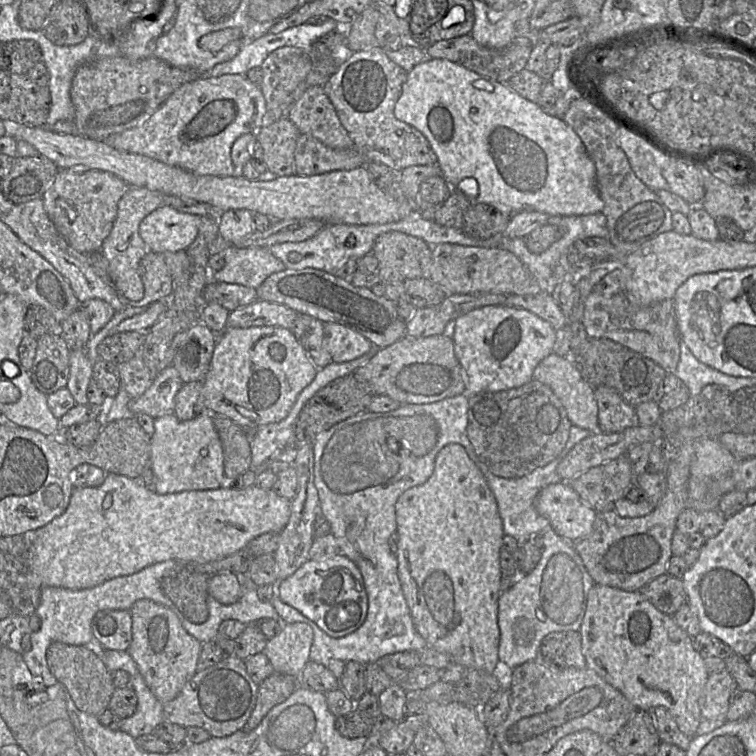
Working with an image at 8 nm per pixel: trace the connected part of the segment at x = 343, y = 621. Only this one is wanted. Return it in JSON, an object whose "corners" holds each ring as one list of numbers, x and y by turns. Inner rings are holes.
{"corners":[[340,553,321,561,309,559,291,576,282,580,277,591,282,602,297,609,334,638,356,631,368,613,368,597,362,574,353,561]]}

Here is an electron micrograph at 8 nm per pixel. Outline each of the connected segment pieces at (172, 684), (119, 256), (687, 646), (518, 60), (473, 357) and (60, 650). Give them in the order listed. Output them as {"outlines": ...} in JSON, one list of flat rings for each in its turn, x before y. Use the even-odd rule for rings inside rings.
{"outlines":[[[141,599,129,611,132,617,132,642,127,651,152,693,165,704,174,699,197,672,202,643,184,629,171,609,163,605]],[[129,185,118,202,117,216,109,235,103,241,100,252,109,264,109,279,123,295,132,301,139,301,144,295,144,286,139,275,139,264,148,249,139,234,141,221,152,211,163,206,163,193,144,187]],[[595,584,588,593,588,601,585,615,583,617,579,633,581,636,582,654,586,659,586,665,589,669,595,671,608,684,621,692,625,698,637,709,643,711,653,711,657,707,666,708,675,720,679,730,692,738,696,735,697,729,701,723,702,694,709,678,704,658,694,650,693,638,691,638,675,622,672,616,659,611,641,592,627,592,610,586]],[[465,34,434,43,426,49,426,54,429,58,447,59,497,82,507,83,511,77,526,67,534,47,530,39,516,36,506,47,495,49,481,45,471,34]],[[490,305,456,318,449,333,464,374,466,394,496,392,522,386,533,378,538,363,552,353,556,330,546,320,523,308]],[[56,641,48,647,46,659,50,672,67,688,80,711,98,716,108,709,116,687,111,680,111,671,106,668,101,657,93,651,91,646,74,646]]]}

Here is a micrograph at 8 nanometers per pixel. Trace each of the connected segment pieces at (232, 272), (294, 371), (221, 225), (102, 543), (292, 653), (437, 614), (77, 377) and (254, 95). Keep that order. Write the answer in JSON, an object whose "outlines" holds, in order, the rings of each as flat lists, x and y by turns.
{"outlines":[[[230,245,219,254,224,258,224,267,210,273,210,280,240,284,257,288,271,274,285,270,284,263,268,248,237,248]],[[261,326,225,329,218,334,209,369,202,380,204,408,224,415,245,430,283,420,318,368,287,328]],[[245,209,222,211,217,218,217,227,220,237,233,244,255,231,253,213]],[[106,473,104,482,97,487,83,486,74,488,69,504,63,514,54,518,47,525,31,530,23,534,28,554,28,566,32,575,41,582,41,587,60,587,72,590,81,590,98,586,113,578,128,576,137,573,147,566,174,560,181,563,208,563,245,549,248,543,259,535,267,532,280,532,289,521,291,513,291,501,277,495,272,489,262,489,256,485,245,489,236,489,229,484,224,484,218,489,182,491,161,495,155,492,152,486,144,485,139,479,131,479,125,476]],[[302,622,282,624,281,632,268,639,263,650,275,673,298,677,306,663,313,643,312,628]],[[456,443,448,444,438,452,434,462,434,470,430,478,424,484,412,487,402,493,396,502,395,509,396,531,398,534,398,549,396,553,398,577,417,632,425,639,427,647,447,654,451,663,459,664,467,669,475,669,493,674,496,664,499,661,500,628,498,625,498,599,501,594,502,578,500,551,505,533,496,499,485,477,477,465,470,459,462,445]],[[73,350,69,356,70,373,67,388,76,404,88,404,87,388,93,379,92,367,86,350]],[[205,75,178,88,142,125,111,134,103,141,117,150,145,155,198,175,229,177,239,174,231,159,233,143,243,134,256,133,267,121,268,109,264,95,260,87,249,81,246,75]]]}

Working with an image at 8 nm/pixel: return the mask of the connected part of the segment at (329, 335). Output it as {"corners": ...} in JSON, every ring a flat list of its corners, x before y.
{"corners":[[338,323,324,324,325,347,336,363,354,360,373,347,373,344,358,332]]}

